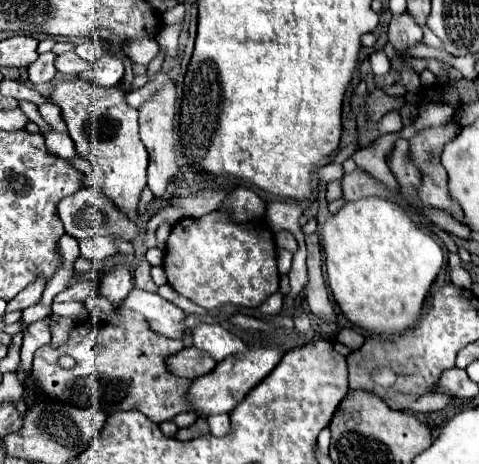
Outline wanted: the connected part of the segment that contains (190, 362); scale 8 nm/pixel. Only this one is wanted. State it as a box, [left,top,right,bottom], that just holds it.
[166,346,216,380]

